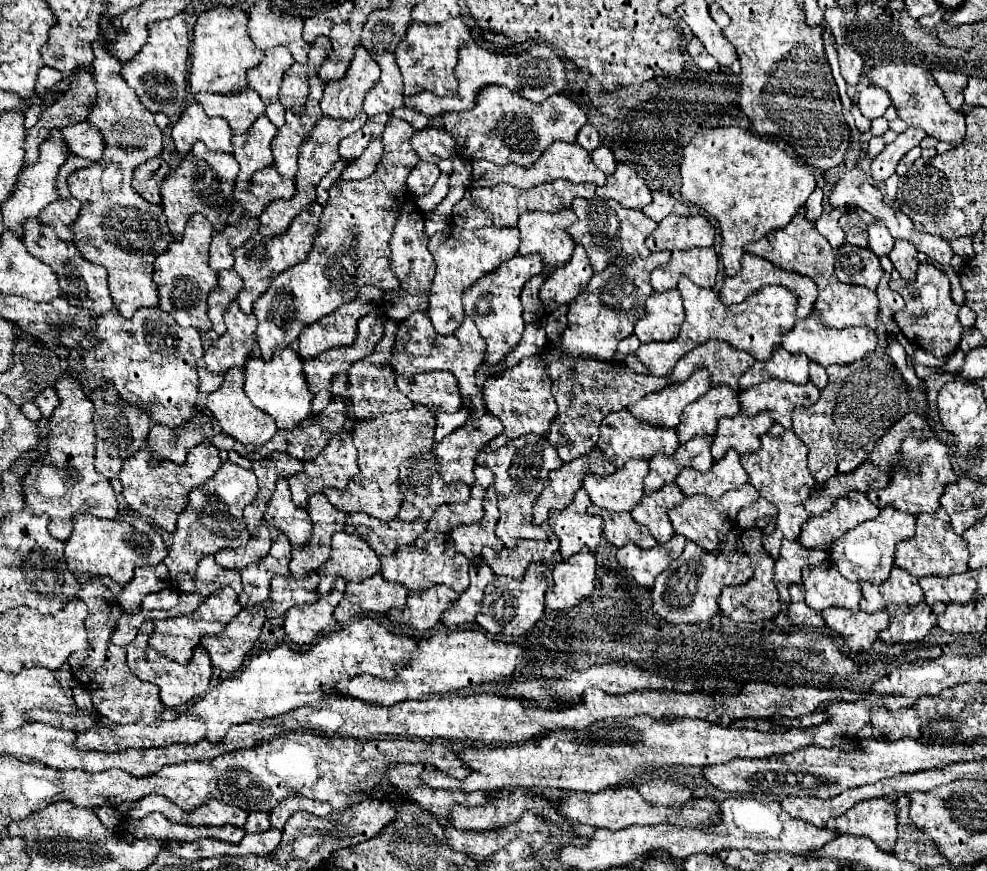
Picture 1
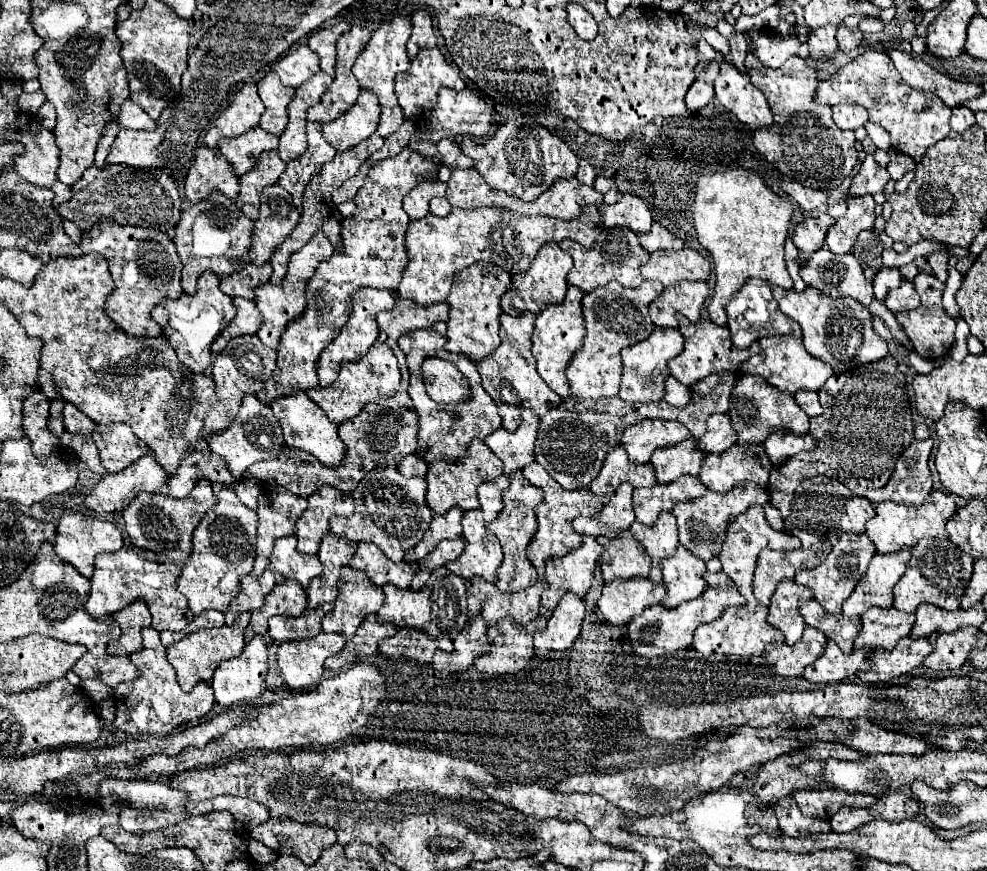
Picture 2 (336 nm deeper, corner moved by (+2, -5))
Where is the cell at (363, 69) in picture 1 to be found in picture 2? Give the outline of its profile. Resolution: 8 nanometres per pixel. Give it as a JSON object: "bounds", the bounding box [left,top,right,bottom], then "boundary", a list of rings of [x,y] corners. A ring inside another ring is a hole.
{"bounds":[323,89,379,151],"boundary":[[[361,89],[355,105],[339,115],[335,121],[323,125],[323,137],[337,149],[345,151],[377,129],[379,101],[369,89]]]}

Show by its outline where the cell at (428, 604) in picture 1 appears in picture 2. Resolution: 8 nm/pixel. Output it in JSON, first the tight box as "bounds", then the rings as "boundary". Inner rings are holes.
{"bounds":[379,627,451,663],"boundary":[[[401,627],[397,635],[385,639],[379,643],[379,651],[391,657],[407,657],[407,659],[417,659],[417,662],[432,663],[433,653],[437,649],[451,651],[451,641],[449,639],[433,639],[425,631],[415,629],[415,627]]]}

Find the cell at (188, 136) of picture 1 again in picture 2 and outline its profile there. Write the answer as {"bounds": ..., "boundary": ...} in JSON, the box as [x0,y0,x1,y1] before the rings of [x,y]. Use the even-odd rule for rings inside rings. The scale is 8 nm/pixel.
{"bounds":[185,145,239,203],"boundary":[[[201,145],[197,149],[195,163],[185,177],[185,197],[191,203],[197,203],[209,197],[213,189],[219,189],[227,197],[235,199],[239,193],[239,177],[219,147],[209,149],[207,145]]]}

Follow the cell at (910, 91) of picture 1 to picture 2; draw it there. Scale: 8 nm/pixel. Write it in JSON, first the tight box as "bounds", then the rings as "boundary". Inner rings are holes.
{"bounds":[817,51,951,161],"boundary":[[[865,51],[863,55],[849,61],[845,67],[841,67],[835,75],[829,79],[823,79],[817,87],[817,101],[827,105],[839,105],[839,103],[859,103],[869,111],[869,121],[881,125],[891,135],[891,145],[913,157],[915,161],[921,161],[925,151],[945,139],[951,131],[949,117],[951,107],[947,107],[939,97],[921,93],[905,85],[901,81],[901,75],[897,73],[893,61],[883,51]]]}

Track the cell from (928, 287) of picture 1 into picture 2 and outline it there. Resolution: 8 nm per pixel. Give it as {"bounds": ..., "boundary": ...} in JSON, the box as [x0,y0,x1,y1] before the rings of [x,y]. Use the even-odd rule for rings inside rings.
{"bounds":[895,273,955,359],"boundary":[[[918,273],[913,283],[921,301],[919,309],[895,313],[895,319],[901,323],[917,355],[925,359],[945,357],[955,343],[955,321],[947,315],[947,311],[941,305],[941,293],[945,289],[945,283],[941,283],[935,275],[929,275],[929,273]]]}

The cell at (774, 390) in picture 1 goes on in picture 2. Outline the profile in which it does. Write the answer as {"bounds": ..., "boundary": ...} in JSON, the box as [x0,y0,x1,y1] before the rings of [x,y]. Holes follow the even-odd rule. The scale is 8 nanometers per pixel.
{"bounds":[701,413,737,453],"boundary":[[[715,413],[707,421],[707,433],[701,439],[701,449],[709,453],[721,453],[735,445],[737,431],[731,425],[729,413]]]}

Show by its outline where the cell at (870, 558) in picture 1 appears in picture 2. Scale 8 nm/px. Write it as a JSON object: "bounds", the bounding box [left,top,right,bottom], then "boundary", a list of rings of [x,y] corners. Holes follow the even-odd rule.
{"bounds":[843,549,911,615],"boundary":[[[899,549],[895,553],[887,553],[887,555],[875,555],[869,563],[869,569],[865,573],[865,577],[861,577],[861,581],[857,583],[857,589],[851,593],[851,597],[845,601],[843,605],[843,613],[845,615],[863,615],[865,609],[877,605],[877,607],[891,607],[893,605],[893,587],[895,583],[901,579],[901,575],[907,569],[907,563],[911,559],[911,549]]]}

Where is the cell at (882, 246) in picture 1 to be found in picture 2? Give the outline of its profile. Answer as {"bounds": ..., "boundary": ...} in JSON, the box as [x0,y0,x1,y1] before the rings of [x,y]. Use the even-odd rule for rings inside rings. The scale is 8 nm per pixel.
{"bounds":[873,267,901,301],"boundary":[[[883,267],[877,271],[877,275],[873,277],[873,289],[875,289],[875,297],[879,301],[883,301],[883,297],[895,289],[897,285],[901,285],[901,273],[897,267]]]}

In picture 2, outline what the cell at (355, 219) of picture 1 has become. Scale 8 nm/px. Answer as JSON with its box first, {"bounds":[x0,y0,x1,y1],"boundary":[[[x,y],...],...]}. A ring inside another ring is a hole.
{"bounds":[257,147,441,403],"boundary":[[[405,147],[399,155],[377,161],[369,169],[365,185],[357,191],[357,197],[353,197],[357,211],[351,217],[341,219],[341,247],[335,249],[335,253],[327,261],[319,263],[313,277],[307,281],[307,309],[301,317],[291,321],[281,335],[273,377],[269,377],[265,381],[265,387],[257,393],[263,403],[271,403],[275,397],[285,397],[295,391],[319,387],[315,361],[319,353],[337,337],[341,325],[345,325],[345,321],[349,319],[351,293],[355,289],[373,287],[391,293],[397,291],[401,269],[407,261],[403,237],[409,223],[409,217],[401,207],[401,199],[423,179],[437,179],[435,175],[439,173],[439,167],[441,165],[431,157]]]}

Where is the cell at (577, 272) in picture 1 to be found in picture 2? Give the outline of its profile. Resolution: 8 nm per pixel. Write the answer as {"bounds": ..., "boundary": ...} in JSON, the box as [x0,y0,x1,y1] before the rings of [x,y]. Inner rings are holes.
{"bounds":[533,285,583,397],"boundary":[[[569,285],[567,295],[561,303],[557,305],[547,305],[537,317],[535,317],[535,331],[533,331],[533,357],[537,361],[537,371],[539,375],[551,385],[551,389],[561,395],[561,397],[569,397],[569,383],[565,381],[565,365],[569,363],[569,357],[581,347],[583,341],[583,315],[581,315],[581,299],[583,299],[583,291]]]}

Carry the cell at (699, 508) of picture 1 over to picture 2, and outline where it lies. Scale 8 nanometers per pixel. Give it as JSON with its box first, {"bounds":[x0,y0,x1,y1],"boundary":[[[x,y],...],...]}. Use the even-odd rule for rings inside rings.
{"bounds":[661,545,707,607],"boundary":[[[679,545],[673,557],[661,561],[663,579],[667,585],[667,597],[663,601],[665,607],[677,607],[683,601],[699,597],[707,583],[703,573],[707,571],[705,561],[695,557],[685,545]]]}

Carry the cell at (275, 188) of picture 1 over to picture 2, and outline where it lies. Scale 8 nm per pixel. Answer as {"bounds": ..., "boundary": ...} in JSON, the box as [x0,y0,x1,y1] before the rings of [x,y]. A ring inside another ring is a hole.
{"bounds":[249,185,299,265],"boundary":[[[269,185],[261,193],[261,213],[255,221],[251,235],[249,261],[261,265],[269,261],[273,249],[293,231],[299,221],[299,211],[293,205],[293,199],[279,185]]]}

